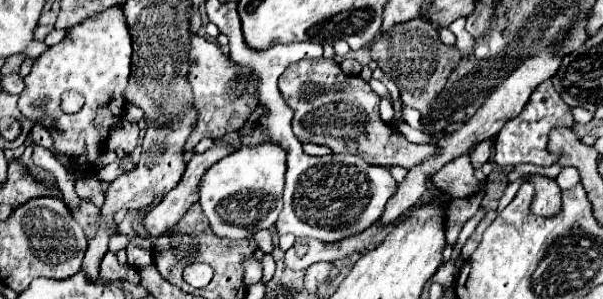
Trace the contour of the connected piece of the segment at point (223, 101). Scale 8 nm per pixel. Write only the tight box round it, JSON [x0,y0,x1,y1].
[185,35,257,151]

